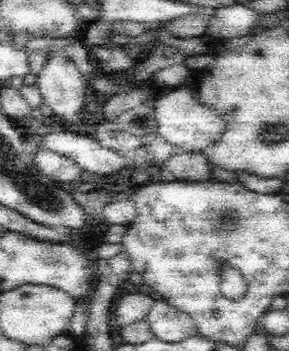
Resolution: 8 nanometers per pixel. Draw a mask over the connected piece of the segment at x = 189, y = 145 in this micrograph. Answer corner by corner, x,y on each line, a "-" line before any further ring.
187,84
169,89
154,99
154,116
158,122
158,135
177,149
202,152
208,149
226,131
226,123
208,106
203,104

